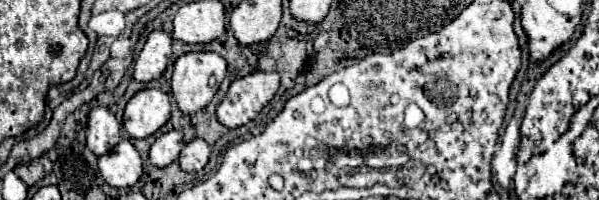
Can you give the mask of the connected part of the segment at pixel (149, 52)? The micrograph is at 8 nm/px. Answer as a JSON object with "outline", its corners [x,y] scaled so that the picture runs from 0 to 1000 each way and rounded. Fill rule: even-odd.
{"outline":[[[272,145],[252,155],[242,235],[235,245],[235,265],[225,305],[222,385],[229,405],[242,405],[242,415],[252,395],[262,395],[275,355],[282,295],[285,295],[285,185],[282,185],[282,165],[275,165]]]}

